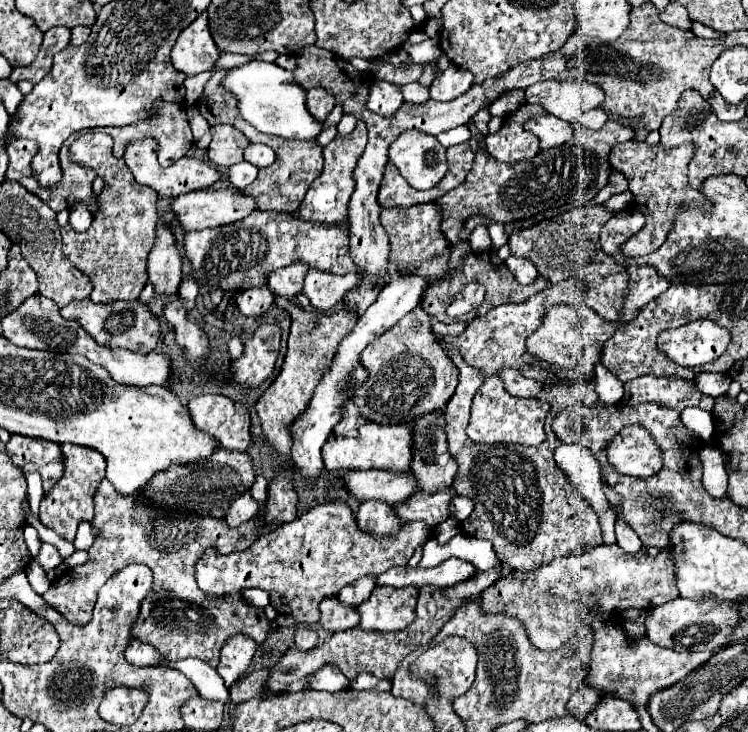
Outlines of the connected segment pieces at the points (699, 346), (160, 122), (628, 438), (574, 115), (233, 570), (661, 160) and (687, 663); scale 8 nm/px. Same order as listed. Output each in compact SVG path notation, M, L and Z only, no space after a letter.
M699 318L677 330L663 330L657 338L659 352L683 368L701 366L719 358L729 342L731 332L709 318Z
M157 100L153 104L153 112L145 120L139 120L139 122L127 124L127 126L117 126L117 128L111 128L111 126L99 127L95 128L94 131L107 132L109 136L113 136L113 140L115 140L113 142L113 154L115 156L123 156L125 154L127 142L133 142L137 138L155 138L159 142L159 162L163 166L169 166L171 162L177 162L193 146L191 126L189 126L189 120L187 120L185 106L181 102L163 102L163 100Z
M643 426L625 428L607 448L609 462L629 476L653 476L661 468L661 450Z
M547 80L531 84L525 94L527 102L541 102L549 114L565 122L575 122L585 112L603 104L603 90L599 90L599 86L591 86L591 82Z
M329 502L315 506L295 522L273 528L261 540L253 542L243 552L229 556L203 554L197 562L197 584L203 592L213 596L233 594L241 588L261 588L269 592L271 606L279 614L289 614L299 626L319 622L319 604L323 598L335 596L343 586L363 578L379 576L391 566L407 566L415 548L425 542L429 530L423 522L403 524L395 538L371 538L359 532L355 516L343 502Z
M629 140L629 142L617 144L617 146L611 150L611 154L609 154L611 166L613 166L615 170L619 170L619 172L625 174L625 178L629 180L629 190L631 190L633 196L635 196L635 206L643 212L643 216L645 216L645 220L647 220L645 226L639 230L639 234L633 234L633 236L625 242L625 246L623 246L623 254L625 254L625 256L643 256L656 251L665 242L667 232L669 232L669 228L671 228L671 224L673 224L673 214L675 214L675 210L677 210L681 204L699 204L699 202L703 202L703 204L707 206L703 194L699 194L697 190L693 190L693 188L689 186L689 182L687 182L687 164L689 164L691 158L693 158L693 146L689 146L689 144L687 144L687 146L679 146L679 148L663 148L661 144L647 146L645 142L633 142L633 140Z
M613 620L593 630L591 662L587 668L585 684L595 686L601 696L609 694L615 698L623 698L625 702L631 702L633 708L639 708L649 704L651 694L683 680L709 656L711 652L675 652L669 648L661 648L655 646L655 642L651 642L647 636L631 642L621 626L621 620Z

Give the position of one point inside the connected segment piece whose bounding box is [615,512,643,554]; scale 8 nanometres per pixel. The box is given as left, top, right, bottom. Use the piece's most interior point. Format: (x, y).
(626, 537)

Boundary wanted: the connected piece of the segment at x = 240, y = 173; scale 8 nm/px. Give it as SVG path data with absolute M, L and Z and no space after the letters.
M239 162L229 168L229 180L237 190L243 190L257 178L257 168L249 162Z

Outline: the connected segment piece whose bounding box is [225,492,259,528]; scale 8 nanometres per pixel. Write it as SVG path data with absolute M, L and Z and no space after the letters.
M247 492L247 494L243 494L241 498L237 498L237 500L233 502L233 506L227 510L225 522L235 528L235 526L251 520L257 512L259 512L259 502L255 502L255 498Z

